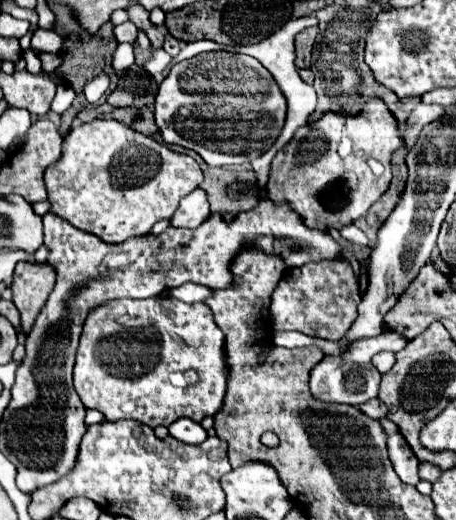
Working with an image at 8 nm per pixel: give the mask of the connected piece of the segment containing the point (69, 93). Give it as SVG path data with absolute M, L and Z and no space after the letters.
M59 85L57 87L57 99L55 99L57 101L57 113L61 115L63 111L67 111L71 107L73 99L75 99L73 89L71 87L65 87L65 85Z

